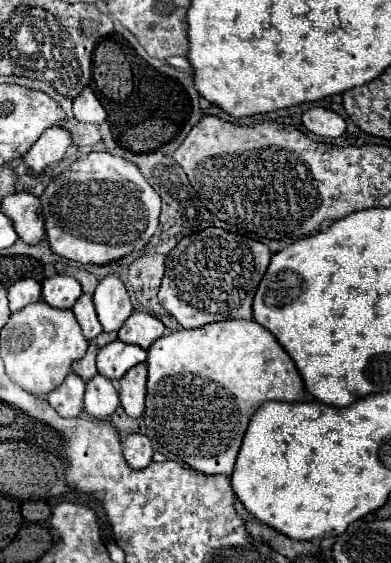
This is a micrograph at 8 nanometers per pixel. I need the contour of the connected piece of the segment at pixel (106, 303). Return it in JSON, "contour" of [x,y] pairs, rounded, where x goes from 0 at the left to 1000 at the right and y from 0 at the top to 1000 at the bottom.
{"contour":[[[294,483],[253,497],[238,519],[238,536],[269,590],[299,590],[340,554],[330,536],[330,519],[304,487]]]}

